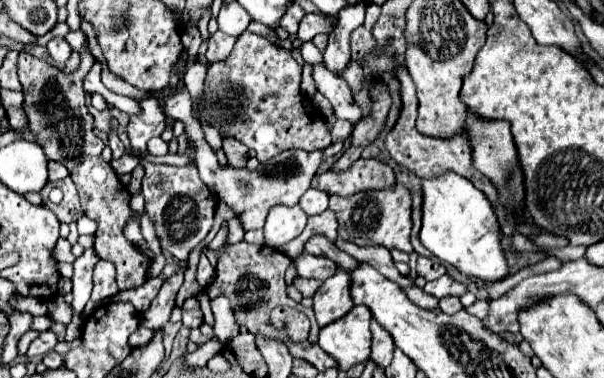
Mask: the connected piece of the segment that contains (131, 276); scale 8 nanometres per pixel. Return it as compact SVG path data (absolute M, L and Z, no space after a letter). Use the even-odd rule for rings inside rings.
M19 51L17 75L25 95L23 109L27 113L29 129L35 141L43 147L49 159L59 161L69 169L71 179L77 185L77 191L81 197L83 213L97 223L95 245L93 245L95 255L115 265L119 289L133 289L133 287L141 287L147 281L151 259L143 255L141 249L137 249L123 235L125 225L129 221L137 221L139 213L135 213L129 207L131 195L119 181L113 167L101 159L101 151L105 143L93 133L93 117L87 111L87 91L83 87L83 81L89 69L93 67L93 63L95 63L95 57L91 53L83 53L77 71L63 73L57 67L45 63L43 59L37 59L25 51Z

